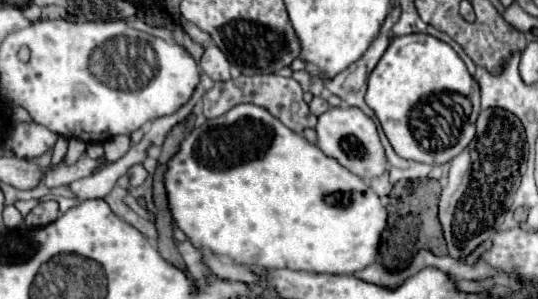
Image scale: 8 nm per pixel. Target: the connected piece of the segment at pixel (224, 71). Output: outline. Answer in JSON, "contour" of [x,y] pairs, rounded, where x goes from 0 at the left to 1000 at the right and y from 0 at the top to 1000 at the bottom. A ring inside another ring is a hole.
{"contour":[[[388,147],[388,154],[381,161],[381,181],[377,181],[377,194],[370,201],[370,221],[374,221],[374,234],[377,234],[392,268],[400,268],[400,274],[407,274],[407,268],[426,268],[426,261],[429,261],[429,247],[426,247],[429,214],[426,214],[426,201],[418,194],[418,181],[414,181],[400,147]]]}

